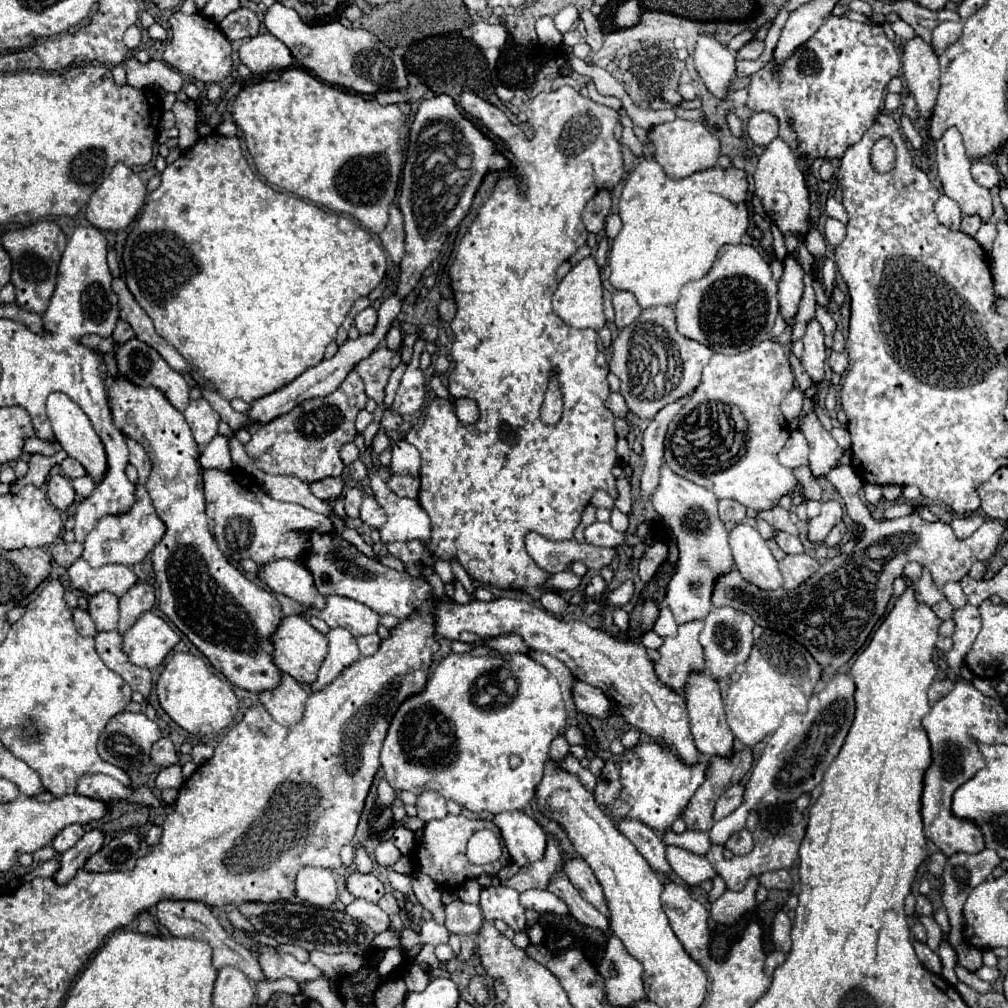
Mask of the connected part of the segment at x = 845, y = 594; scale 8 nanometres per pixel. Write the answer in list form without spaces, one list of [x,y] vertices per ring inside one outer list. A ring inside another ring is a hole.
[[[852,466],[832,468],[832,472],[822,478],[832,482],[832,486],[844,498],[846,514],[864,528],[864,536],[854,546],[854,550],[848,556],[836,556],[828,560],[818,568],[818,572],[814,572],[804,584],[794,590],[762,590],[744,580],[738,570],[726,572],[724,576],[720,576],[720,580],[716,580],[716,588],[712,590],[712,604],[716,608],[736,608],[738,612],[752,616],[758,626],[788,634],[814,656],[814,660],[822,666],[824,676],[830,678],[866,644],[874,626],[880,622],[888,608],[892,584],[896,578],[902,578],[906,562],[916,560],[922,566],[928,566],[938,588],[942,588],[950,580],[960,582],[976,560],[986,560],[994,554],[998,540],[1006,528],[998,520],[986,520],[970,538],[958,540],[950,524],[926,522],[918,514],[878,522],[858,498],[858,490],[864,482]]]

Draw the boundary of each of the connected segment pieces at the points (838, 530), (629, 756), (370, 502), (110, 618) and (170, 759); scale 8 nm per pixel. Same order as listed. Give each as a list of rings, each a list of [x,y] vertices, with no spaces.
[[[840,522],[840,524],[836,524],[832,530],[830,530],[830,534],[828,534],[828,538],[826,538],[826,546],[838,546],[838,542],[844,538],[844,534],[846,534],[846,526]]]
[[[642,742],[626,750],[620,762],[620,778],[624,786],[620,796],[630,804],[628,818],[640,820],[658,832],[668,830],[672,822],[678,818],[678,814],[686,808],[688,800],[704,782],[708,766],[710,766],[708,758],[702,758],[698,764],[688,766],[680,760],[674,748],[662,746],[658,742]]]
[[[372,496],[364,498],[364,502],[360,506],[360,518],[362,518],[364,524],[368,524],[372,528],[382,528],[382,524],[386,522],[384,508]]]
[[[98,592],[88,598],[88,614],[96,630],[116,630],[118,626],[118,598],[112,592]]]
[[[160,738],[156,744],[152,744],[152,760],[160,766],[178,764],[178,754],[170,738]]]

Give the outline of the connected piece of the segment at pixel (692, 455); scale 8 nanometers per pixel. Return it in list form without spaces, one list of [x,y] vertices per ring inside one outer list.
[[[764,340],[762,344],[740,352],[734,356],[714,354],[704,366],[702,384],[696,388],[692,398],[682,406],[682,410],[672,418],[666,432],[666,464],[680,476],[712,490],[718,498],[730,498],[746,508],[772,510],[778,506],[782,496],[796,490],[798,480],[790,468],[784,468],[776,456],[786,444],[790,430],[788,422],[780,412],[780,402],[794,388],[794,374],[782,346],[774,340]]]

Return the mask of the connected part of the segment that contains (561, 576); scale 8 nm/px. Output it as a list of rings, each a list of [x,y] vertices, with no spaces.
[[[572,570],[566,572],[558,572],[548,580],[548,588],[564,592],[564,590],[576,590],[582,582],[582,576],[576,576]]]

